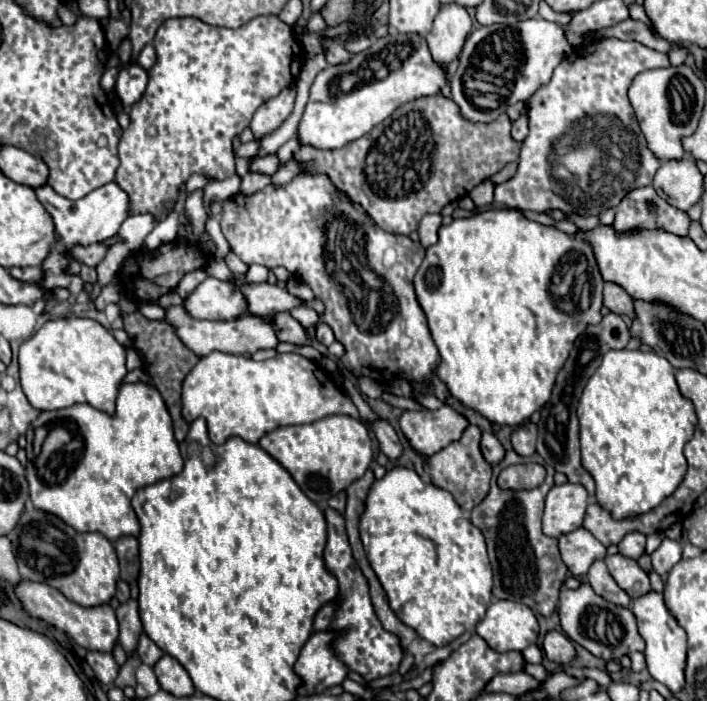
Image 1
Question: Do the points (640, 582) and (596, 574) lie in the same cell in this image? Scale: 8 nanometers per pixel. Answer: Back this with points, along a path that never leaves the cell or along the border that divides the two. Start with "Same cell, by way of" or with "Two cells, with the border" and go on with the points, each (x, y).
Two cells, with the border (604, 560), (608, 572), (617, 581), (619, 587), (624, 589), (628, 596), (631, 596), (632, 600)

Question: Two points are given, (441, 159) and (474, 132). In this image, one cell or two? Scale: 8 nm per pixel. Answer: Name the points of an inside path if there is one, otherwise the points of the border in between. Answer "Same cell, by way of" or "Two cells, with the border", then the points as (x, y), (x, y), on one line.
Same cell, by way of (458, 142)

